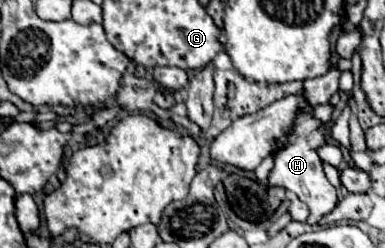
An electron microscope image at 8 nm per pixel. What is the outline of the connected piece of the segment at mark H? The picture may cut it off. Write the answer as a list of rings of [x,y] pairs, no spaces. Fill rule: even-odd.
[[[301,113],[297,115],[293,133],[287,135],[287,141],[283,143],[283,147],[277,151],[275,155],[275,167],[269,175],[269,185],[279,185],[285,187],[289,191],[293,191],[307,207],[309,207],[309,225],[319,223],[319,219],[327,213],[331,213],[337,205],[337,193],[335,187],[327,181],[323,167],[321,167],[321,159],[315,153],[317,147],[321,147],[327,141],[327,131],[323,127],[319,127],[319,121],[311,115],[311,113]]]

